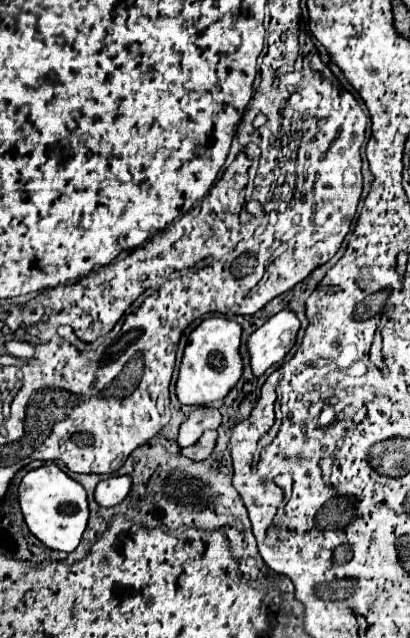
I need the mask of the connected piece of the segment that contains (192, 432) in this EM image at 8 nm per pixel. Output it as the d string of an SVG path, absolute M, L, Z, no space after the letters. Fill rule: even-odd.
M197 407L181 423L177 445L179 447L189 447L203 435L203 431L217 429L219 425L221 425L221 413L217 409L213 409L213 407Z

